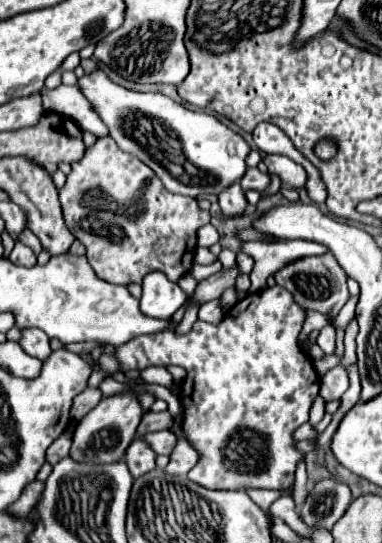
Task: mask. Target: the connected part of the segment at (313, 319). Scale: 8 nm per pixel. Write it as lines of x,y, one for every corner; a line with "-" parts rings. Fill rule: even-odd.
306,310
307,317
303,324
303,329
299,334
298,340
306,342
309,334
314,329
322,329
323,327
330,324
328,316
319,312

